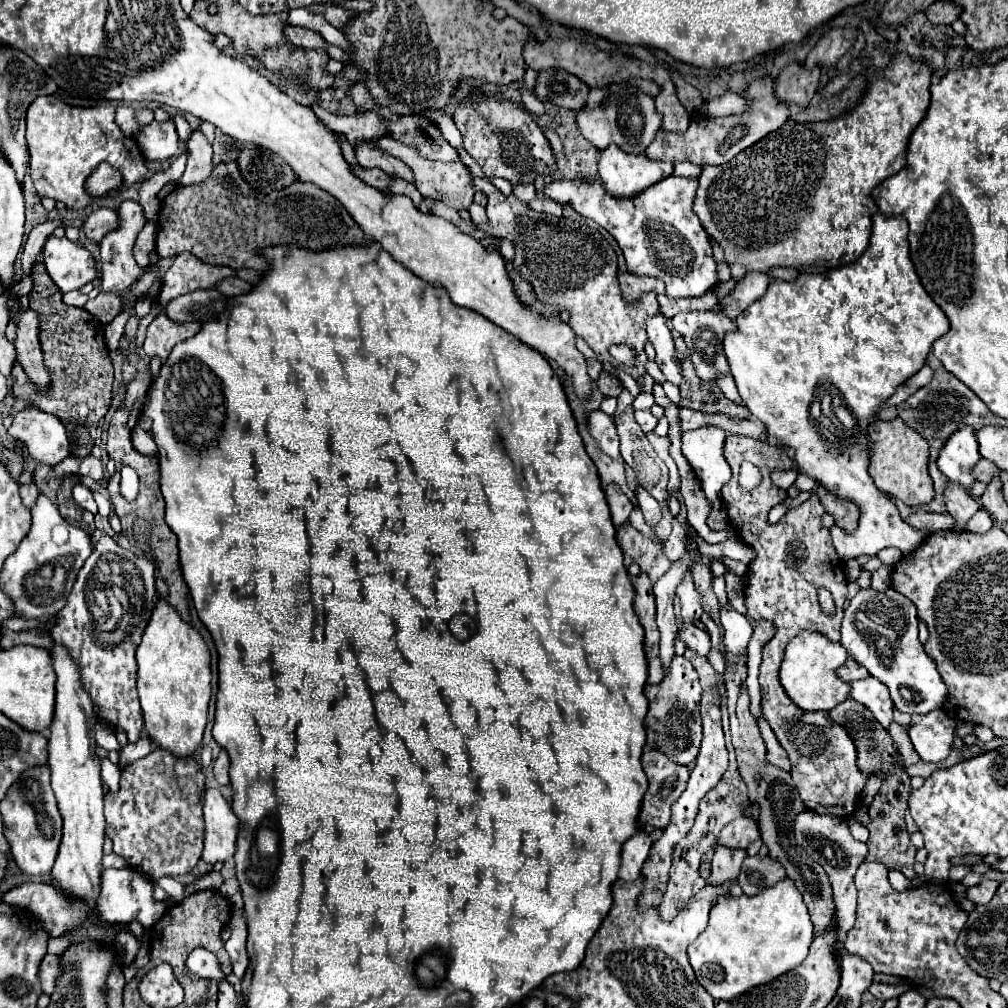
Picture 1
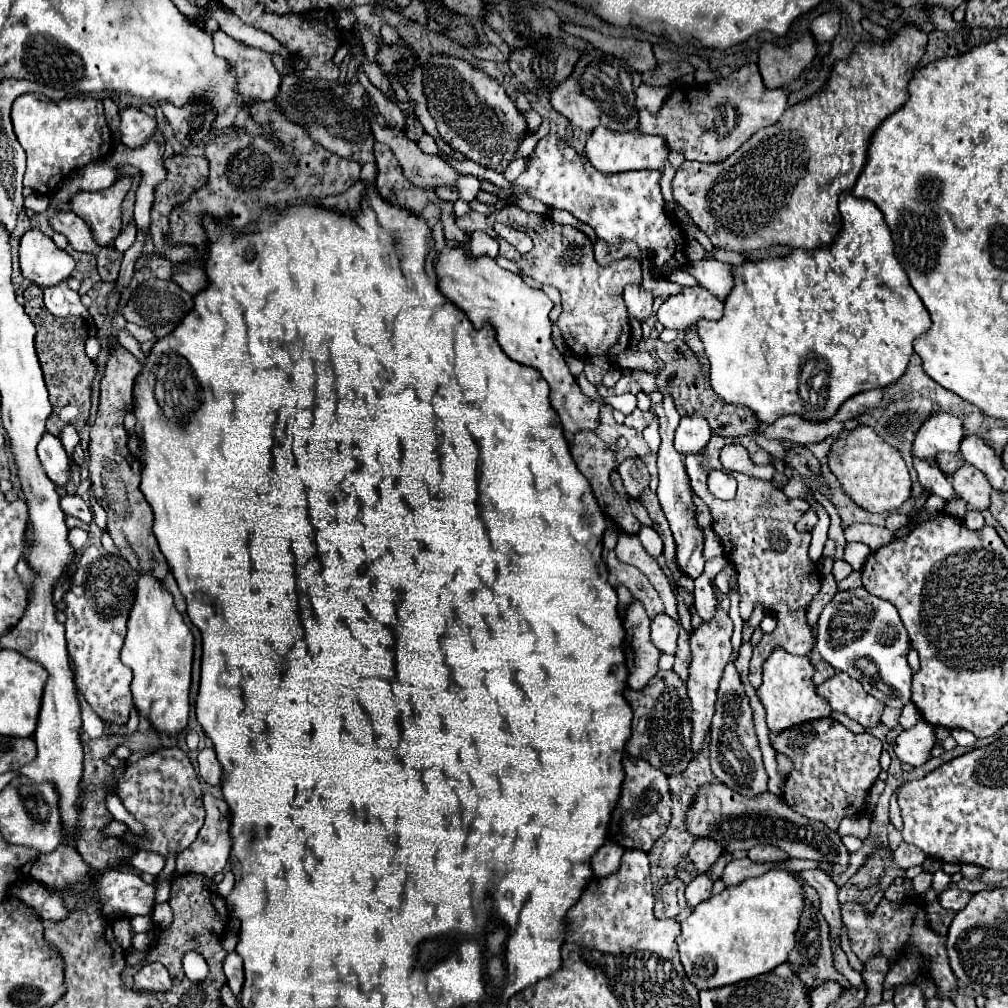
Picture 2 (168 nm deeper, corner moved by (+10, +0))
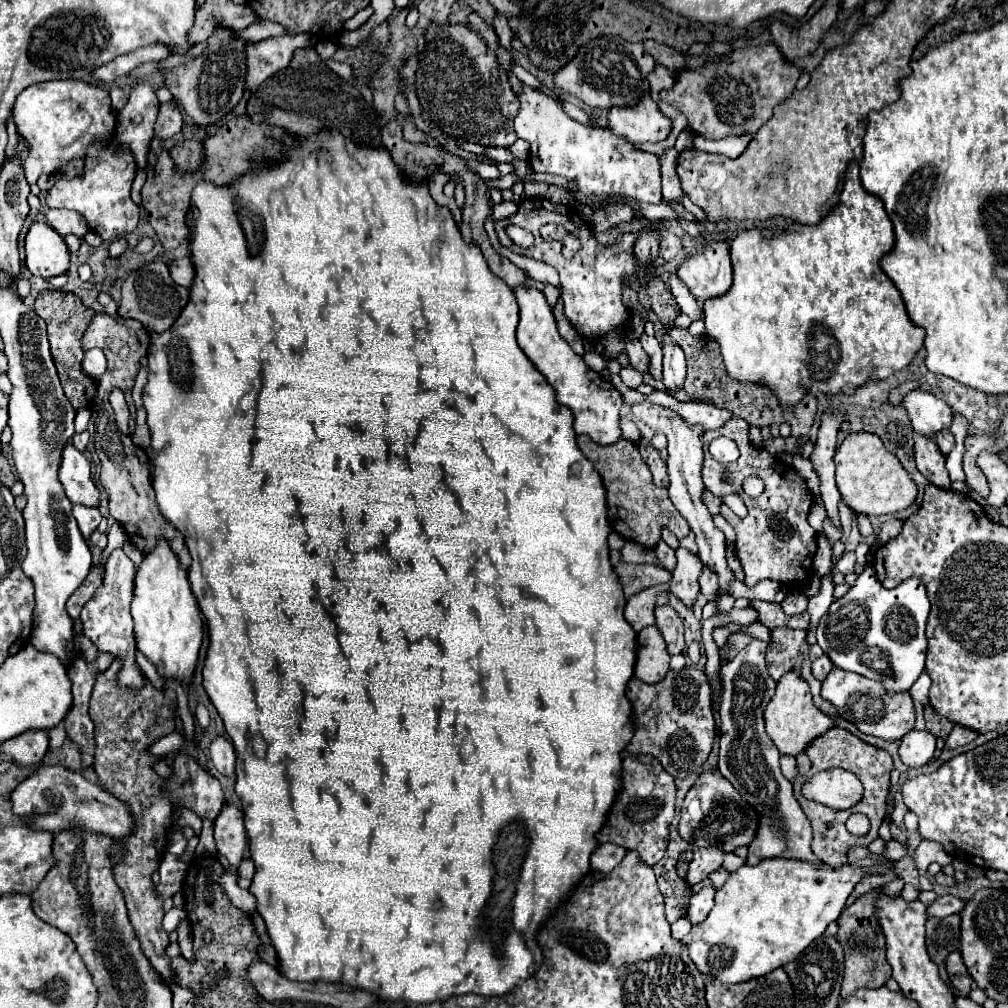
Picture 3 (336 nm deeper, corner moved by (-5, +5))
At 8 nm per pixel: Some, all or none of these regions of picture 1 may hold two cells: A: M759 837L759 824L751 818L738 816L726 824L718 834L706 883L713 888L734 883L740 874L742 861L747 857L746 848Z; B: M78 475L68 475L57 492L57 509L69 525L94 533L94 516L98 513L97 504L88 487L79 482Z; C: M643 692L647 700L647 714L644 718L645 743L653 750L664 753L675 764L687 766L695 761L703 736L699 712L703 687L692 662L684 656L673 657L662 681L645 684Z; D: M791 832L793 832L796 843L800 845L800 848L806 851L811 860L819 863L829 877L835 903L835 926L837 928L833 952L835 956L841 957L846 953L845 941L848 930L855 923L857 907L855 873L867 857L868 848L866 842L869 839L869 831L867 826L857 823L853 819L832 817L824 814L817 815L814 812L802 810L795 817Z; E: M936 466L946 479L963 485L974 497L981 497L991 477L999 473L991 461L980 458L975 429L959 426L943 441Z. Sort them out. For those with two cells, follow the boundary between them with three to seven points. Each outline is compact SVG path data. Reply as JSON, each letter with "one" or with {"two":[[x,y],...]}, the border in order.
{"A":{"two":[[716,845],[731,848],[745,850]]},"B":{"two":[[79,482],[71,489],[71,496],[80,506],[94,515]]},"C":"one","D":{"two":[[849,819],[847,825],[851,834],[857,840],[865,842]]},"E":{"two":[[980,458],[970,470],[974,480],[969,490]]}}

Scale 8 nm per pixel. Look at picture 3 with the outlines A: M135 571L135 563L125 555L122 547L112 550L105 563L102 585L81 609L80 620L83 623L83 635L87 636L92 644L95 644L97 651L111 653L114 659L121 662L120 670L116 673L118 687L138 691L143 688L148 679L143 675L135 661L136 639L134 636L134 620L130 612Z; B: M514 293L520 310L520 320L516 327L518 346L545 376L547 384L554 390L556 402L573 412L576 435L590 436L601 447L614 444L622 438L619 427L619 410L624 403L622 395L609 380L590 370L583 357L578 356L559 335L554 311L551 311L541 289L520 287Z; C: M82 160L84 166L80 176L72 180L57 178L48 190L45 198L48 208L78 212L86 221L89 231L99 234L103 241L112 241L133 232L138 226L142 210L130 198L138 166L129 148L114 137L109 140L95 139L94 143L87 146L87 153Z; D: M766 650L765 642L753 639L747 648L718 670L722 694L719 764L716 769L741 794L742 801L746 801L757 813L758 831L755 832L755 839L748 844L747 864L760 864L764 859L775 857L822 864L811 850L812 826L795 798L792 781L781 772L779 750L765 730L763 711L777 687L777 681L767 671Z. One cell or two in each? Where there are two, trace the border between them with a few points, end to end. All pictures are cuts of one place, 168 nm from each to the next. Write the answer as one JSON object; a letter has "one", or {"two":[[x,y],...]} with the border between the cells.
{"A":"one","B":"one","C":"one","D":"one"}

